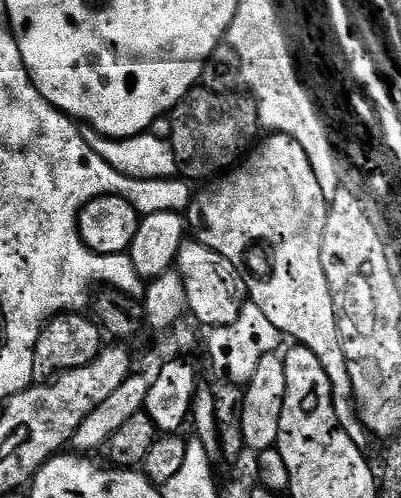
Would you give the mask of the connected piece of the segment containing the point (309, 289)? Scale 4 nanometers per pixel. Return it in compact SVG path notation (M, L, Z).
M271 133L263 137L237 166L207 181L203 186L206 187L193 195L190 206L184 211L189 233L208 248L220 252L224 260L232 260L244 280L249 301L264 312L264 316L281 334L287 339L294 338L290 340L297 345L316 352L332 384L334 411L339 426L344 432L348 432L350 439L358 446L369 447L372 435L359 418L358 408L354 404L354 389L348 376L344 348L340 344L332 288L328 288L328 276L324 276L324 260L320 260L320 244L324 244L324 224L328 220L330 208L324 192L320 192L316 172L312 172L312 164L308 164L304 148L300 148L300 144L292 140L292 136Z

